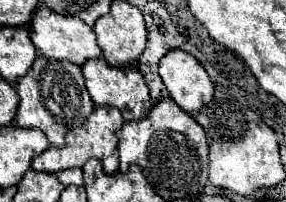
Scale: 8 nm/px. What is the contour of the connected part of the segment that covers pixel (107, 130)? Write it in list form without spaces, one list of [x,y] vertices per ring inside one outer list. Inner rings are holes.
[[[97,105],[95,111],[89,115],[89,119],[85,119],[85,123],[77,129],[71,129],[67,133],[67,143],[65,147],[57,149],[57,147],[49,147],[45,149],[45,153],[37,155],[31,163],[31,167],[35,171],[45,171],[45,173],[57,173],[63,169],[71,169],[71,167],[83,167],[87,159],[95,157],[103,163],[105,173],[113,173],[119,169],[119,153],[117,153],[117,131],[121,131],[125,119],[121,115],[121,111],[117,107],[109,107],[109,105]]]

